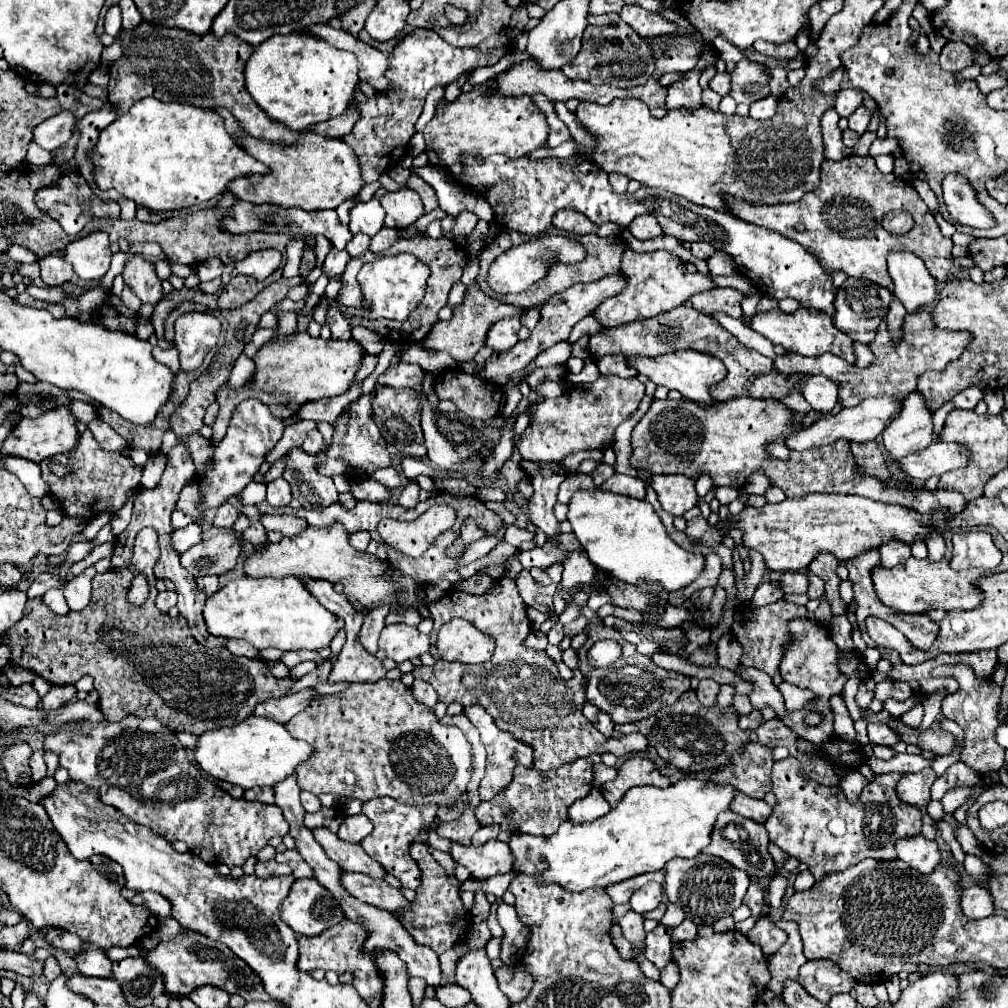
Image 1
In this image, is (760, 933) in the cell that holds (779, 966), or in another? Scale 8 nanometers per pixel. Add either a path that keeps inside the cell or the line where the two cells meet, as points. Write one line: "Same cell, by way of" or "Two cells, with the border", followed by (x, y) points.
Two cells, with the border (769, 957), (777, 954), (778, 950), (781, 950), (782, 946), (787, 942), (787, 932), (776, 924)

